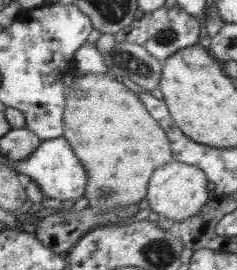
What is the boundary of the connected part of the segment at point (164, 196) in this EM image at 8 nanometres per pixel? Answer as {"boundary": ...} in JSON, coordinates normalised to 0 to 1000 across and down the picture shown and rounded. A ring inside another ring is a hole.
{"boundary":[[[726,593],[709,607],[658,622],[637,648],[616,719],[629,770],[688,807],[747,815],[747,822],[823,800],[865,763],[882,733],[873,678],[869,644],[848,626]]]}

